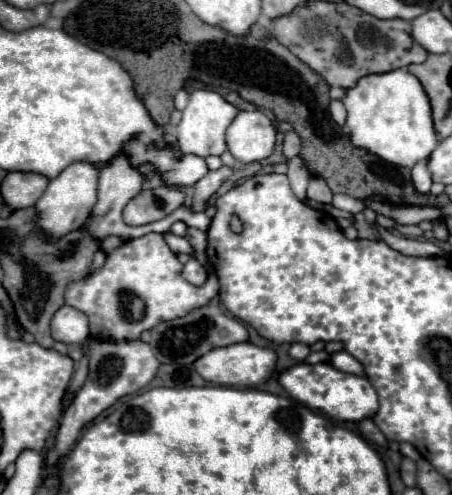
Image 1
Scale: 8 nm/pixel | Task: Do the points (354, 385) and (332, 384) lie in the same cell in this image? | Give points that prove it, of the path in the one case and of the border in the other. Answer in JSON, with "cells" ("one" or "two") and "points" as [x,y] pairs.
{"cells":"one","points":[[354,395],[342,392]]}

